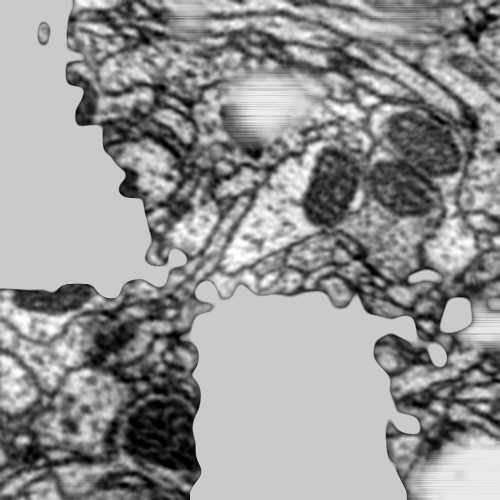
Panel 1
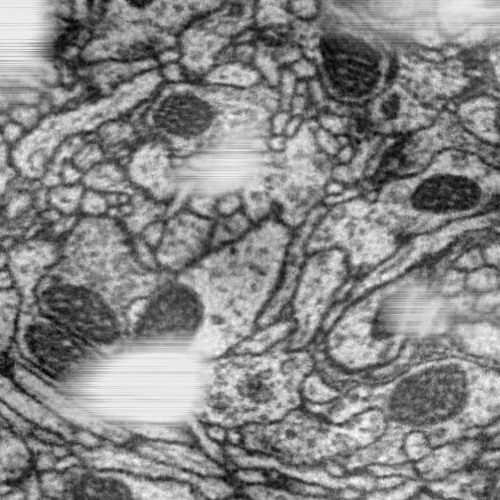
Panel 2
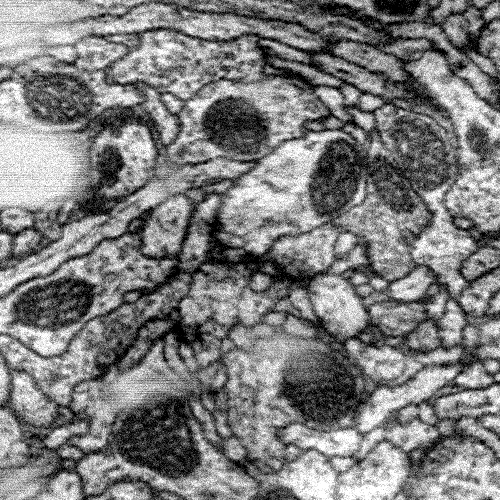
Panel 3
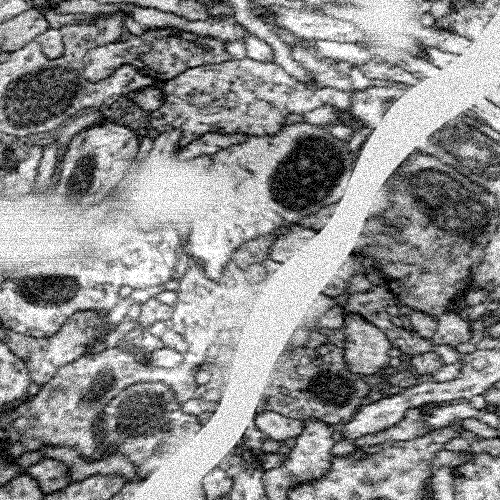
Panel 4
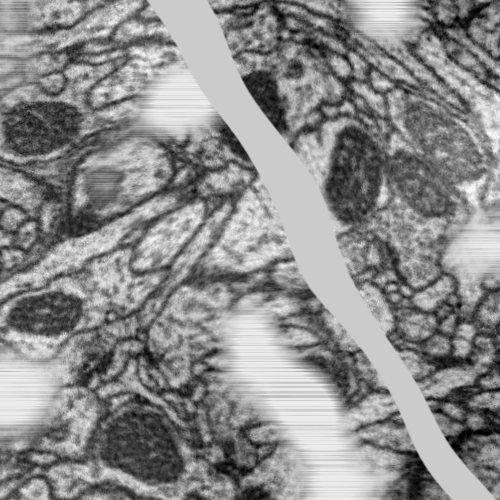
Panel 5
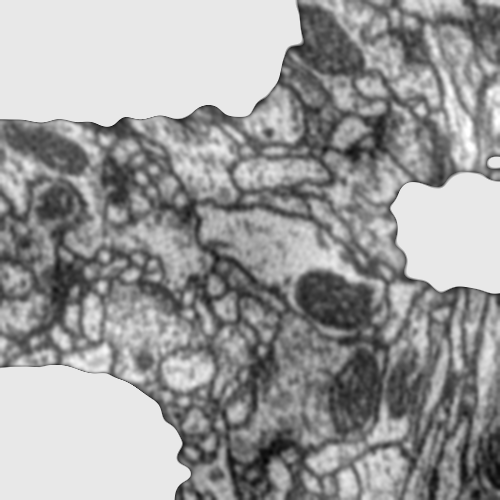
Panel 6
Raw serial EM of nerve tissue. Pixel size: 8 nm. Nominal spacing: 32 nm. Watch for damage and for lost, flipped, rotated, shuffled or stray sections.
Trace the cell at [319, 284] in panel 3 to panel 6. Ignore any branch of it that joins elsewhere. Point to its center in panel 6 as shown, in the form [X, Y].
[184, 371]

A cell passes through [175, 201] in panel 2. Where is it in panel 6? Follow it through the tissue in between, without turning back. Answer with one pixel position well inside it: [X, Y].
[209, 326]

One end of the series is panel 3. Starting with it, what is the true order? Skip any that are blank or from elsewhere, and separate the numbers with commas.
3, 5, 1, 2, 4, 6

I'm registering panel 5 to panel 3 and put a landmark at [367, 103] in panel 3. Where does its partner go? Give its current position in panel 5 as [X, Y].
[376, 82]

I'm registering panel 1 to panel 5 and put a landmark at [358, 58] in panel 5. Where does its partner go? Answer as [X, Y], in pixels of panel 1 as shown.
[340, 80]

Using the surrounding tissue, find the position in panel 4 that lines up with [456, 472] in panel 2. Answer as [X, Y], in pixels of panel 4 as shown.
[12, 17]

